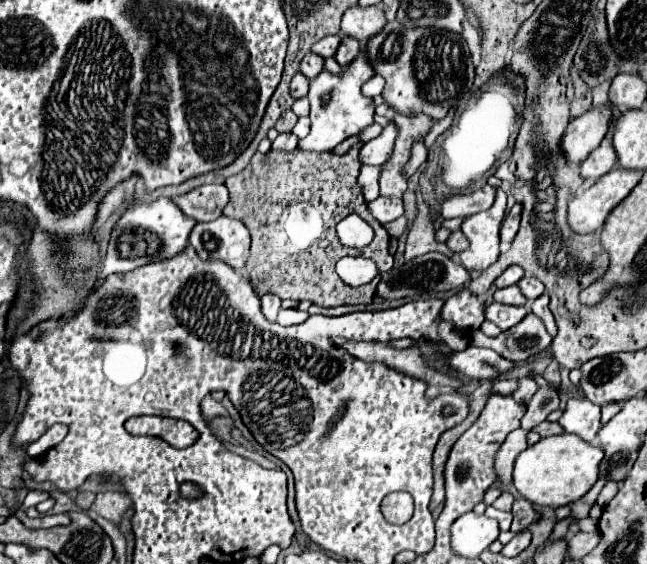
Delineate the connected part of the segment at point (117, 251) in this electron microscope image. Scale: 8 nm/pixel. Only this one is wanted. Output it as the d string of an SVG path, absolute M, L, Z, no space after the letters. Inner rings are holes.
M160 197L154 203L138 203L134 201L132 207L120 217L116 223L108 253L102 265L102 271L98 275L98 281L102 281L110 273L126 273L136 267L148 265L152 261L162 261L162 259L172 259L180 255L188 247L188 237L190 231L194 229L196 221L186 217L178 205L174 205L170 199Z

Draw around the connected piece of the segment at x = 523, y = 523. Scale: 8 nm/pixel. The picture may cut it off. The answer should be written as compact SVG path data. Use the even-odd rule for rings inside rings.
M516 499L514 505L512 505L512 515L514 515L514 521L512 521L512 531L520 531L520 529L526 529L532 519L534 519L534 509L532 509L532 503L526 501L526 499Z

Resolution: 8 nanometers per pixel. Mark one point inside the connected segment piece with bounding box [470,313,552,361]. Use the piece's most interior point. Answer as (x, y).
(528, 337)

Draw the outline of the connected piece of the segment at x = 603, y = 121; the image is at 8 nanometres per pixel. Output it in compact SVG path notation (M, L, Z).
M592 107L580 119L572 119L562 135L562 151L566 163L580 165L586 155L590 155L590 151L602 143L610 119L612 115L608 107Z

